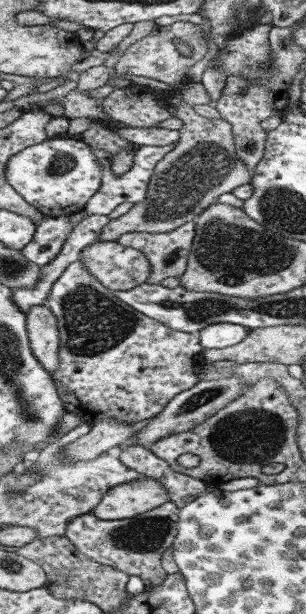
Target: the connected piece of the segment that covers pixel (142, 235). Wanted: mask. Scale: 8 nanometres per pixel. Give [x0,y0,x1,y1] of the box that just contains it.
[117,221,196,285]

